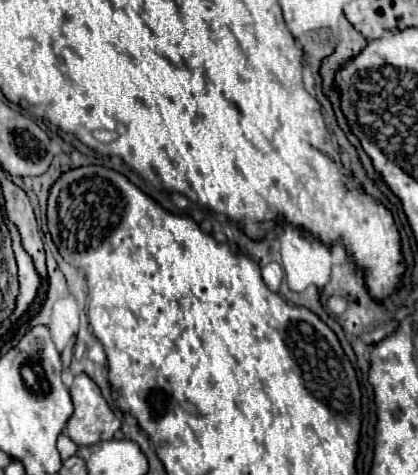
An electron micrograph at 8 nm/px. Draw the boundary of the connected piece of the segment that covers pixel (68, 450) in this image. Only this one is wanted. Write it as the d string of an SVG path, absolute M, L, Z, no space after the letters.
M60 435L60 439L58 439L58 451L60 451L60 455L62 455L62 459L68 459L68 457L72 457L74 453L76 453L76 443L72 443L72 439L68 439L68 435Z

